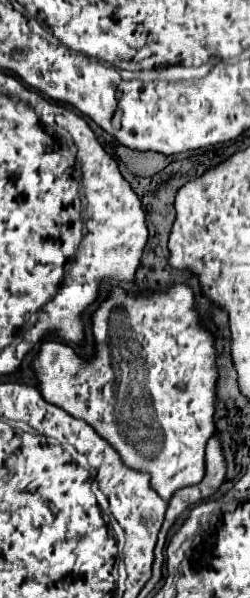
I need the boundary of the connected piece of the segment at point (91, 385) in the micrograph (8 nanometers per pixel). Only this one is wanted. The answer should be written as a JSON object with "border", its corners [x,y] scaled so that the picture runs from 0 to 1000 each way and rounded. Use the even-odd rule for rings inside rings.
{"border":[[[704,473],[656,487],[584,483],[536,493],[464,477],[440,483],[424,503],[368,523],[368,560],[376,590],[360,600],[320,597],[292,579],[256,572],[180,569],[164,574],[120,610],[152,637],[152,654],[192,674],[256,684],[288,697],[336,701],[464,751],[504,781],[592,791],[600,814],[656,838],[680,838],[712,818],[816,801],[816,751],[864,721],[864,567],[808,543],[776,487],[744,473]]]}

